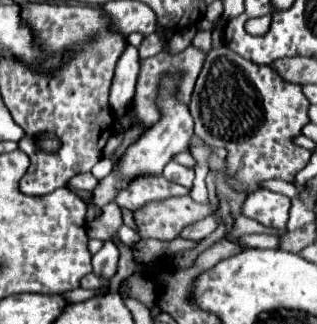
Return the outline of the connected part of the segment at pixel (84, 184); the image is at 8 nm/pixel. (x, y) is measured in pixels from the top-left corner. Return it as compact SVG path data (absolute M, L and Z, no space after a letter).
M91 172L79 173L69 181L70 190L93 190L98 180L93 177Z

